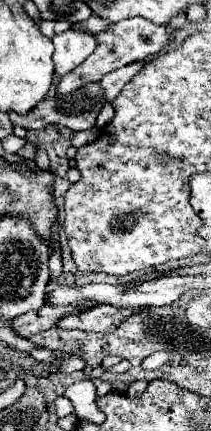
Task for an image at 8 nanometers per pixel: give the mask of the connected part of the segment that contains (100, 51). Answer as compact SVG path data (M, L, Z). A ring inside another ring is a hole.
M132 17L132 19L112 23L110 29L94 33L94 39L96 39L94 55L90 55L82 65L78 65L74 71L70 71L68 75L64 75L60 79L60 83L56 85L56 95L66 95L66 93L72 93L72 91L88 85L88 83L96 83L102 79L102 75L116 71L118 67L124 67L124 65L130 65L136 61L148 61L154 55L158 55L160 51L164 51L170 43L166 25L156 25L156 23L150 23L148 19L142 19L142 17Z

